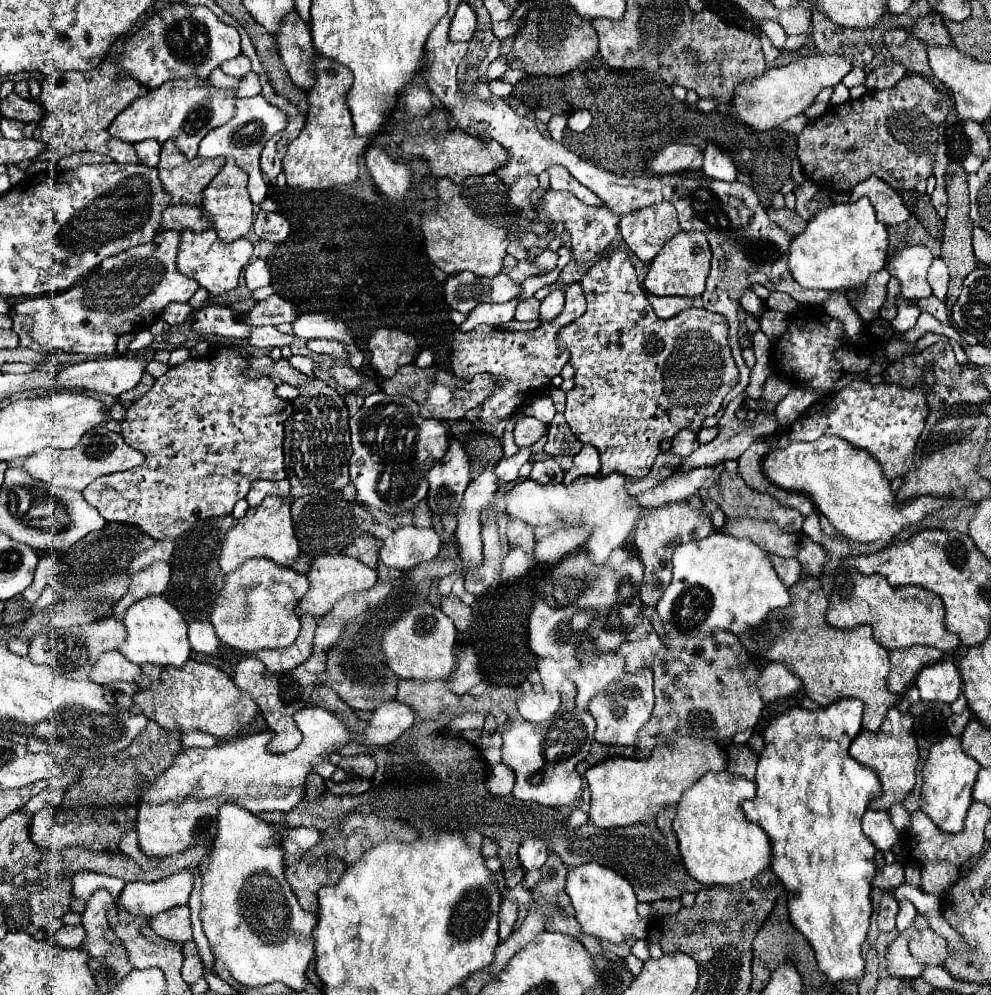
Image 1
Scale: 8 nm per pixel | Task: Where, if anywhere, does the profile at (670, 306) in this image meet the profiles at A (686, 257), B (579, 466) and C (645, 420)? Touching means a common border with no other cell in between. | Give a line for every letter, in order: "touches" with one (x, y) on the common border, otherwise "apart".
A: touches (669, 295)
B: apart
C: touches (662, 317)

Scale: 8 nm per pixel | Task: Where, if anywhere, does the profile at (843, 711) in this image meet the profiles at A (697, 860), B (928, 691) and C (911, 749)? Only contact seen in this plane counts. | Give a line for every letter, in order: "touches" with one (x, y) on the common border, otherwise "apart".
A: touches (756, 823)
B: apart
C: touches (866, 766)

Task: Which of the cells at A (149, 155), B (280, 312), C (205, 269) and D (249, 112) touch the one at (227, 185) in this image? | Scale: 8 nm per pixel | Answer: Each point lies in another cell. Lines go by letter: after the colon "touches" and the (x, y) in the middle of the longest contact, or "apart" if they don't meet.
A: apart
B: apart
C: touches (223, 240)
D: touches (246, 183)

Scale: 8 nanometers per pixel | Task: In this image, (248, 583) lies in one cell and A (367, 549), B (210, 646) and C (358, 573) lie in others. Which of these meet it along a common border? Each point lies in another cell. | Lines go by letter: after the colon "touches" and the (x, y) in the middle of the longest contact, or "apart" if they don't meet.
A: apart
B: touches (215, 631)
C: touches (305, 592)

